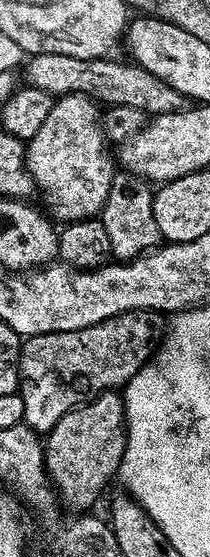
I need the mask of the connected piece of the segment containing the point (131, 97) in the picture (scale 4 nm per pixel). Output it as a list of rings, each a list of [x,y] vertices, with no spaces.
[[[36,53],[26,58],[22,76],[27,76],[26,84],[33,89],[50,93],[52,98],[64,97],[66,93],[80,93],[86,97],[94,97],[96,102],[104,106],[124,105],[137,107],[144,115],[156,113],[177,113],[184,108],[185,98],[169,83],[157,79],[157,75],[149,75],[134,63],[126,60],[115,61],[105,57],[93,59],[77,59],[73,55],[53,55],[52,53]]]

